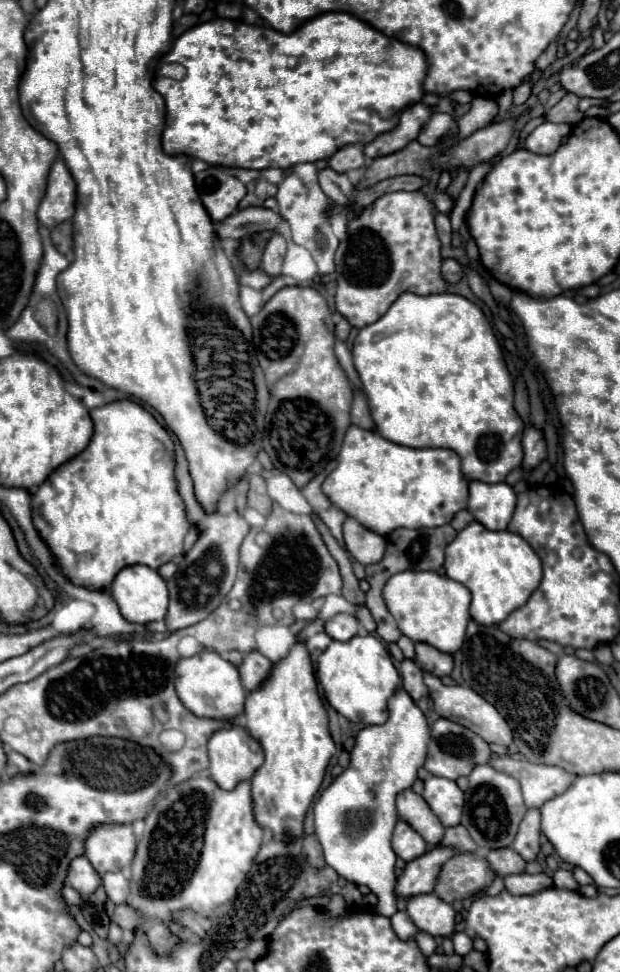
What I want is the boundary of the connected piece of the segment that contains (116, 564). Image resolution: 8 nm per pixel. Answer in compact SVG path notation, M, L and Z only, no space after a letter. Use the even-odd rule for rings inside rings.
M123 399L123 401L115 401L115 403L107 403L103 407L95 407L89 411L95 431L91 437L91 443L87 445L87 449L83 453L79 453L77 457L73 457L71 461L67 461L65 465L61 465L43 485L39 485L33 491L33 523L35 529L39 531L41 539L45 541L45 545L49 547L49 551L53 553L57 567L61 569L61 573L73 581L79 587L87 587L87 589L95 589L95 591L107 591L115 579L115 575L129 565L147 565L151 569L159 569L161 565L173 561L177 555L183 553L183 539L189 531L189 521L185 515L185 507L183 501L179 499L179 491L177 491L177 483L175 483L175 453L173 453L173 441L169 437L169 433L155 421L153 415L149 415L141 405Z

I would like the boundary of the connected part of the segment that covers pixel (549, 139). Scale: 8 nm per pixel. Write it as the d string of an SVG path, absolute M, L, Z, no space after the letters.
M545 121L527 135L523 149L539 153L539 155L551 155L557 151L557 147L561 145L563 137L569 135L569 131L571 131L571 127L567 123Z

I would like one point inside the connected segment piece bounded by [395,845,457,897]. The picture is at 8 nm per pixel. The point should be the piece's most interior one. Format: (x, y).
(419, 876)

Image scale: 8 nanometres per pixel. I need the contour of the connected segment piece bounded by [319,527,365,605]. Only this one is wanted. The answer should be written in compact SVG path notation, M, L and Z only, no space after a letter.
M319 527L319 531L323 535L323 541L327 543L327 549L331 551L331 555L339 563L339 569L341 569L341 575L343 575L343 597L349 603L353 603L353 605L361 605L365 601L365 593L359 589L359 581L353 575L353 569L351 569L351 561L347 557L347 551L343 551L335 543L335 539L331 539L331 535L327 535L327 531L323 531L323 527Z

